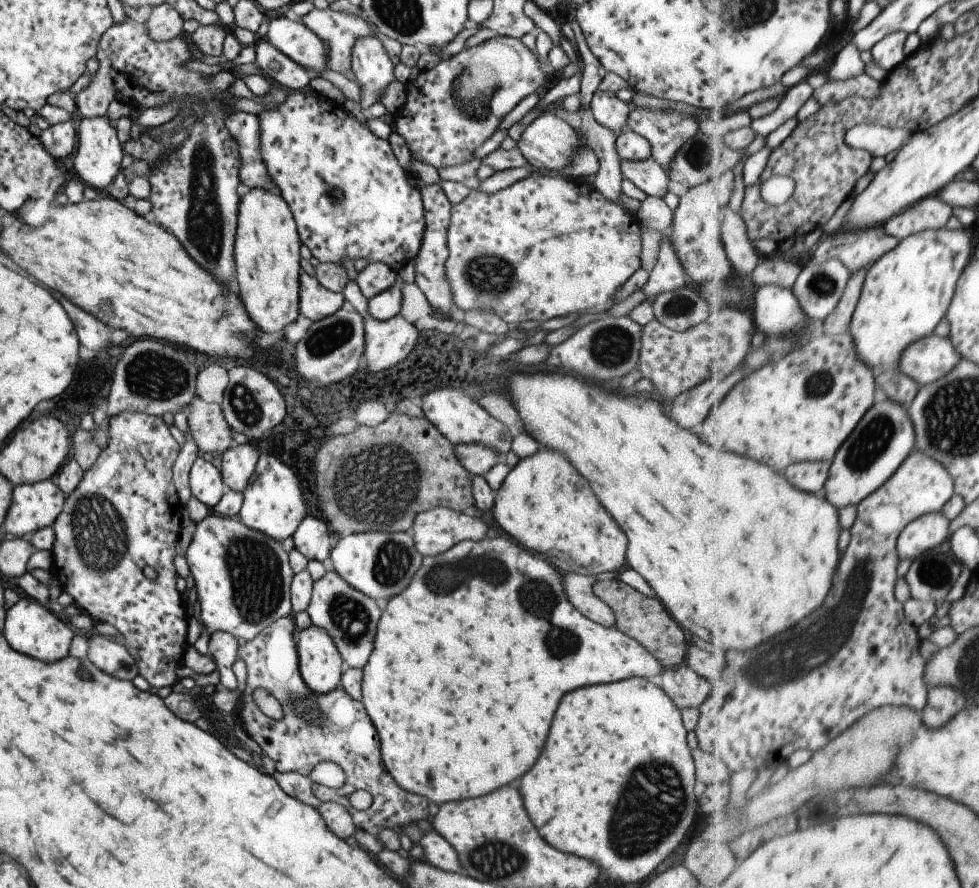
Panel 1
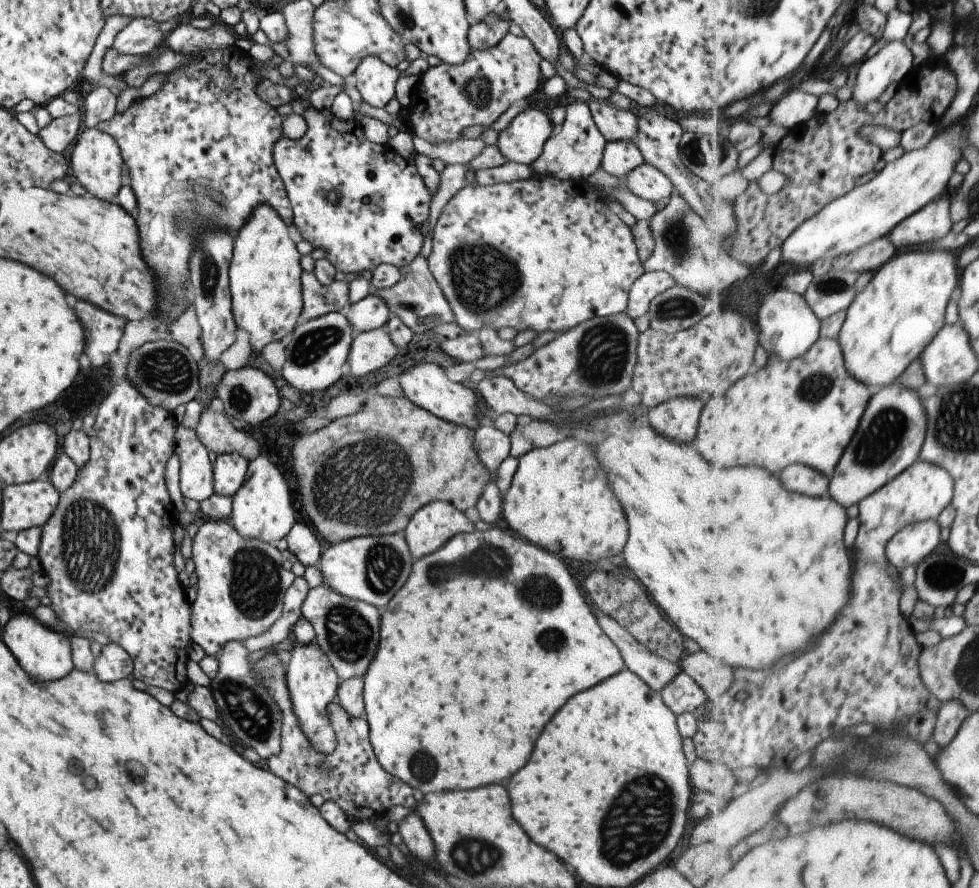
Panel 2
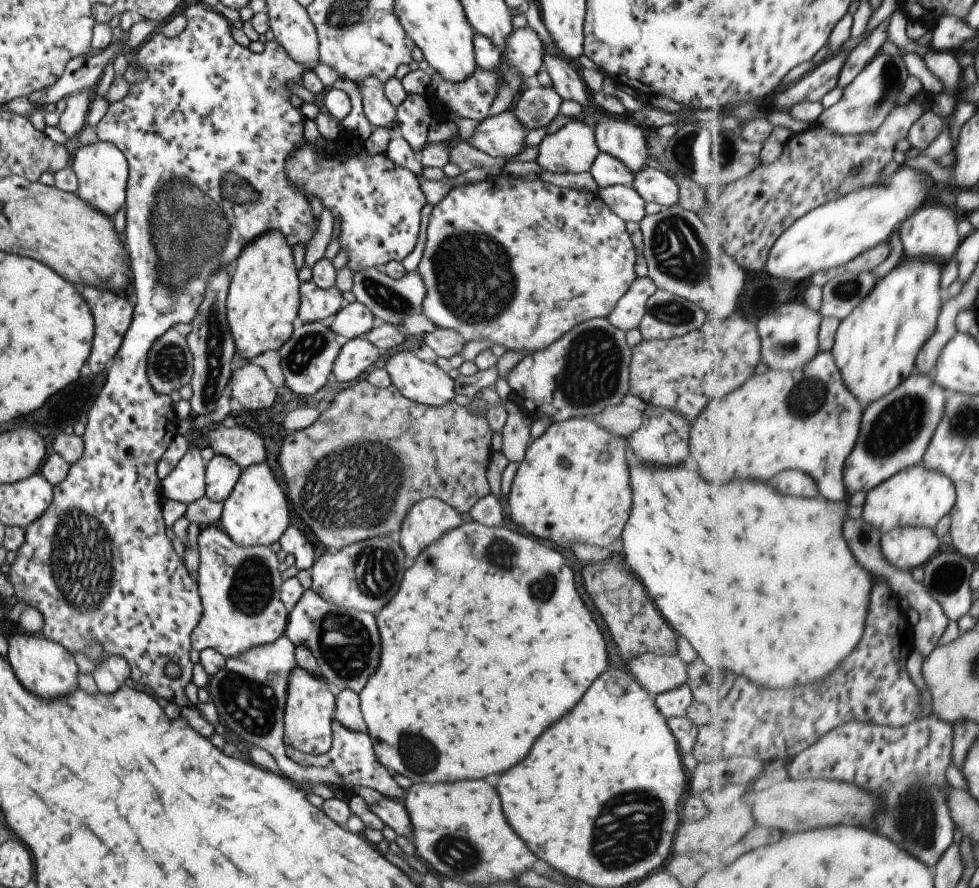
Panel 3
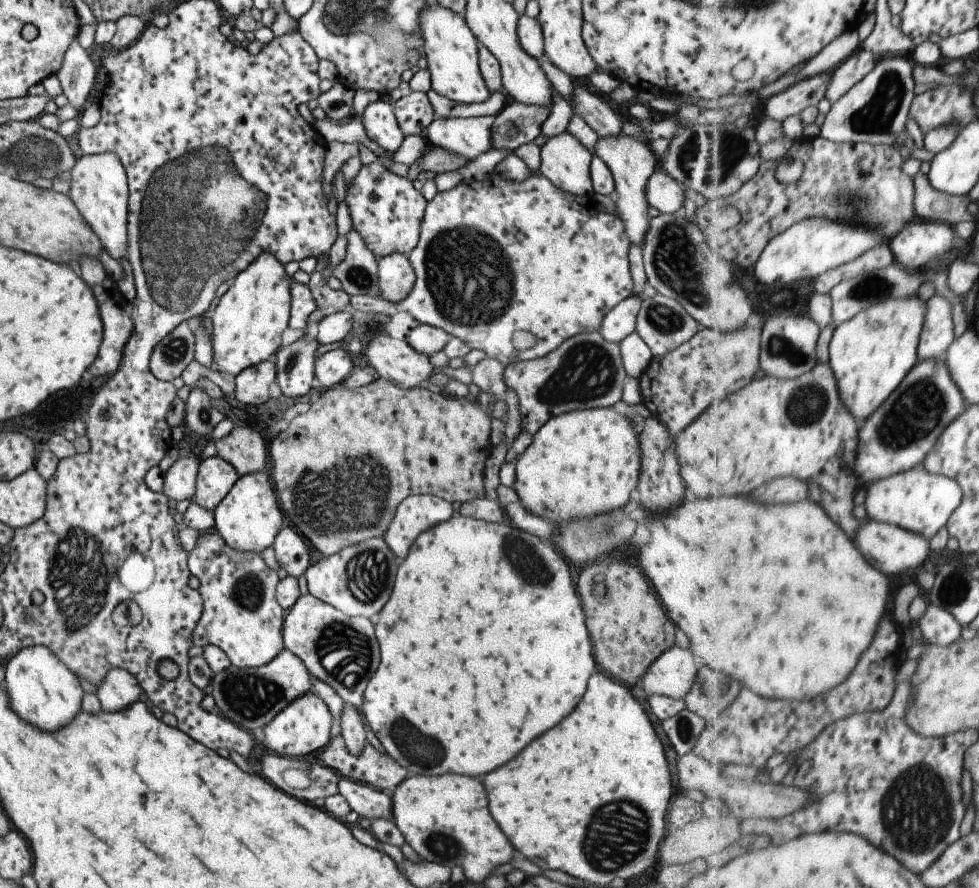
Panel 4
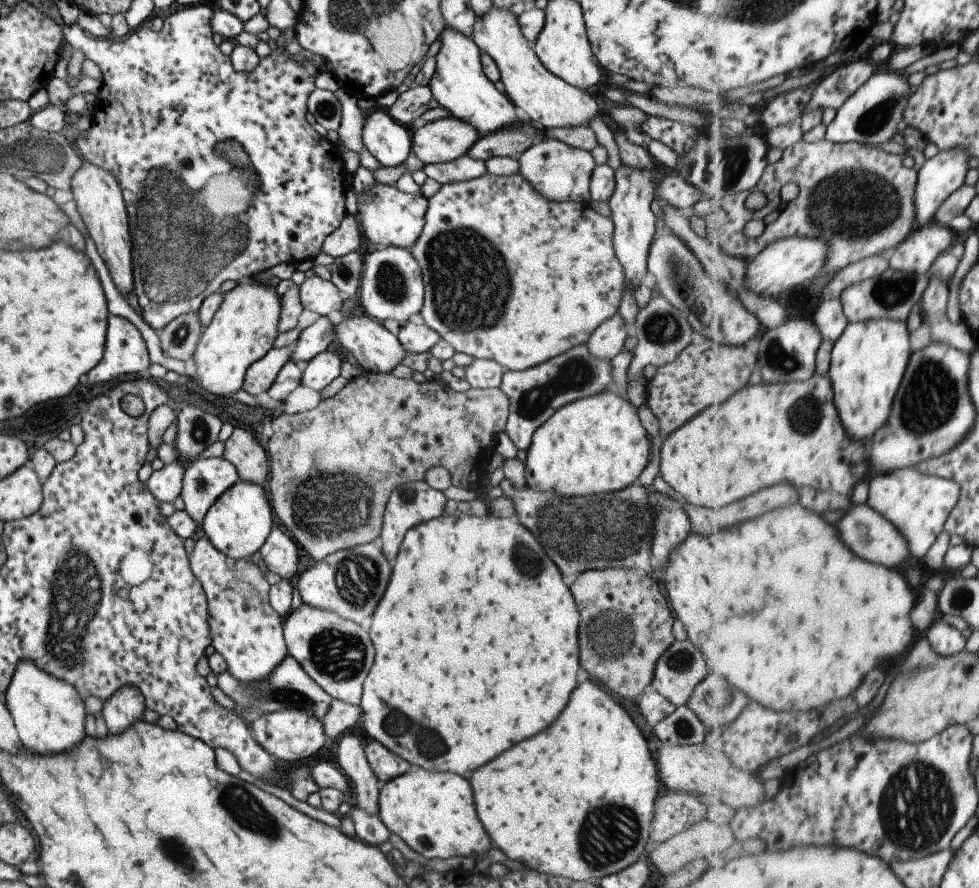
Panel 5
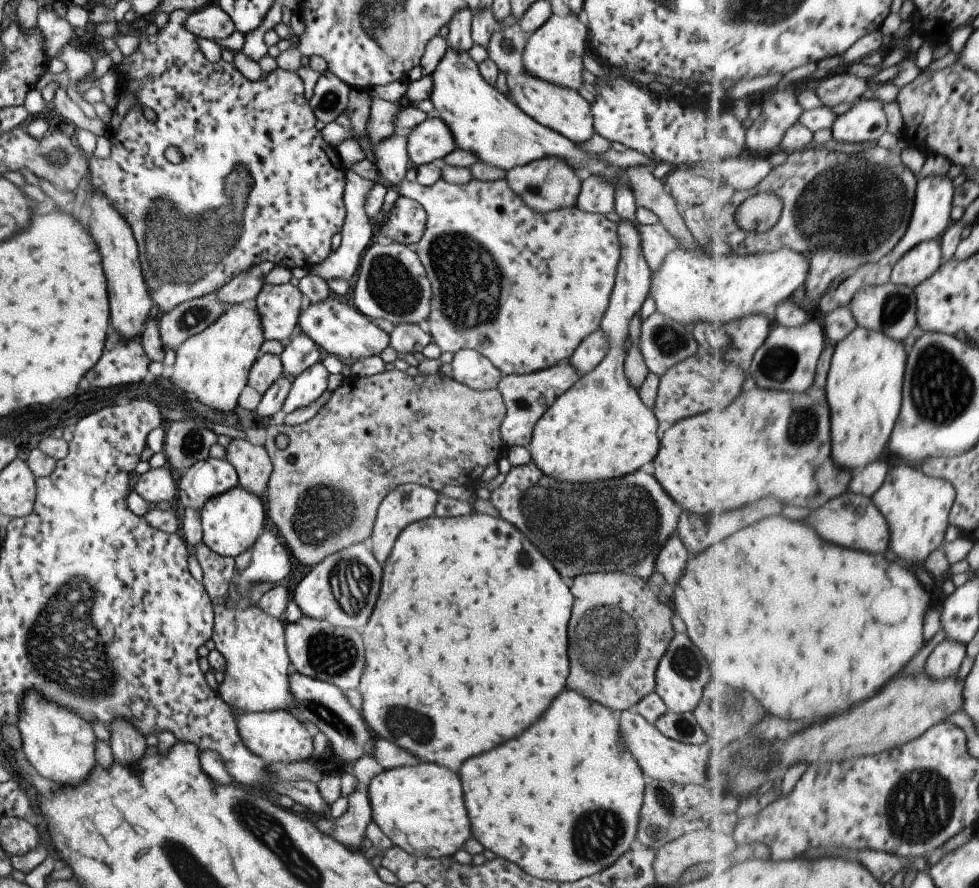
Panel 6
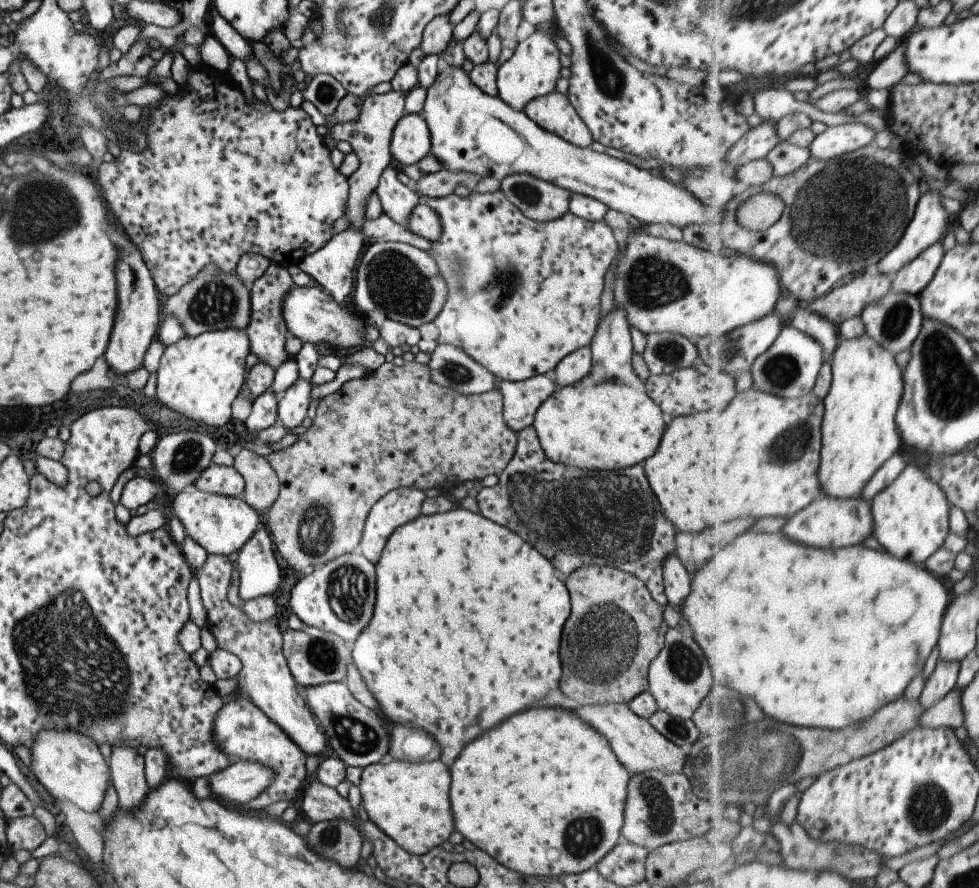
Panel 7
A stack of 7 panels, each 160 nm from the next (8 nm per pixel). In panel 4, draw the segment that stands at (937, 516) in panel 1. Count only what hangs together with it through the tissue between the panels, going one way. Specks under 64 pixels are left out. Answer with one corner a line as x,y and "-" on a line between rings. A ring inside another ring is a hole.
869,518
862,520
859,530
855,533
855,542
861,546
861,552
867,554
871,564
875,564
879,570
883,570
887,576
903,574
907,570
919,568
929,552
931,552
930,540
922,534
912,530
905,530
903,527
891,523
880,523

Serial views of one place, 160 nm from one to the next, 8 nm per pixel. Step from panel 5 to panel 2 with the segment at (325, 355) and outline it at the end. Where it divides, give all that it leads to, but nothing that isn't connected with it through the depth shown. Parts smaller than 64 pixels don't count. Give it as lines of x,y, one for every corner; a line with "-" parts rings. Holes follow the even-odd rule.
385,325
375,330
353,334
346,359
348,374
365,376
379,370
386,366
397,352
398,349
389,340

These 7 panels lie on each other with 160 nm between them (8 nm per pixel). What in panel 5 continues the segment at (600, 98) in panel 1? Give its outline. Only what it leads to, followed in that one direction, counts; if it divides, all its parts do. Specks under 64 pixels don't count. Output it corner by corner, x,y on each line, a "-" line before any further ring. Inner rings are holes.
621,164
614,170
614,189
607,199
612,228
612,247
624,272
624,285
635,290
646,273
646,258
657,218
653,209
654,183
647,169
636,169

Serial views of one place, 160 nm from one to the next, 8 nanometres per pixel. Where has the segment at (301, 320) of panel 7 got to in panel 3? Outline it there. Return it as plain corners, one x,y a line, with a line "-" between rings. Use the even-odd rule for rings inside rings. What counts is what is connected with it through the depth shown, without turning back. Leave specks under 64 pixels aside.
395,352
383,366
391,385
407,400
426,406
453,401
454,380
435,363
423,362
412,352

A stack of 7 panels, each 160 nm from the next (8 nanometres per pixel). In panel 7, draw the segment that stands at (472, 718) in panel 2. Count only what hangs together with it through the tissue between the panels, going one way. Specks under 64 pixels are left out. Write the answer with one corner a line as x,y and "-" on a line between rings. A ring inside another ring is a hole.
455,509
431,516
419,516
401,526
398,526
388,536
384,544
379,562
375,564
375,608
373,616
369,620
369,626
359,632
359,638
354,638
352,644
352,664
356,666
363,684
374,696
378,704
378,713
383,720
387,720
391,726
401,725
408,729
425,730
429,736
433,736
441,748
439,760
449,768
459,754
459,750
477,738
479,734
495,728
505,718
523,712
525,708
531,708
543,700
543,696
557,688
559,676
561,676
561,664
559,664
559,640
561,640
561,626
567,618
570,610
570,598
564,583
559,582
553,576
553,566
527,542
523,542
516,532
507,527
487,520
483,515
470,512
465,509
-
431,704
439,704
439,710
443,710
443,718
449,720
431,720

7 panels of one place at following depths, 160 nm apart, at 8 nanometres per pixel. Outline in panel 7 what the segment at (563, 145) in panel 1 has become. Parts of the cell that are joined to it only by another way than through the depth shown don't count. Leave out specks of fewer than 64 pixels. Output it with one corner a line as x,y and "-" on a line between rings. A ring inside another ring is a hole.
410,113
395,124
390,138
392,161
397,165
417,164
430,152
430,134
424,118

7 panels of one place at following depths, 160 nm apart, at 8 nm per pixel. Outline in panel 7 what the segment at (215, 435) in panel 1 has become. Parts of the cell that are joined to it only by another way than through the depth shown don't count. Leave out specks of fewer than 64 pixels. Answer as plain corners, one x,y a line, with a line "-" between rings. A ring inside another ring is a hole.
244,448
232,459
232,467
244,480
241,498
256,512
265,512
279,492
275,471
265,457

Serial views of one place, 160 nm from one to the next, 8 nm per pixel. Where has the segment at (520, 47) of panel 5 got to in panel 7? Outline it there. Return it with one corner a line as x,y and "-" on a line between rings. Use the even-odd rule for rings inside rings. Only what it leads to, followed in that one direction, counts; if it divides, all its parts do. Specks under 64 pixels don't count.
551,91
532,98
522,110
537,126
573,146
589,147
593,137
585,123
570,105
566,94

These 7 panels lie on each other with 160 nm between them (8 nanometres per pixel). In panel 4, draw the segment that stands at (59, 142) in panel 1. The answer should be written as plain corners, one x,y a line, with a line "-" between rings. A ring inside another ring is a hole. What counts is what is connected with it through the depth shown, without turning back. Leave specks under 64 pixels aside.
74,38
62,56
62,63
56,76
62,88
62,94
77,114
83,110
91,96
91,88
95,82
96,67
91,63

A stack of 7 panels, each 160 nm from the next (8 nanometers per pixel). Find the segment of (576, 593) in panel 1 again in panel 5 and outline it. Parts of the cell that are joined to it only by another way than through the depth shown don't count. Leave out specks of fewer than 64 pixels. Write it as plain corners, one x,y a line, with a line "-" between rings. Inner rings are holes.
686,639
683,642
674,640
654,664
654,671
650,680
649,689
662,694
675,706
685,705
692,690
699,681
707,674
703,657
696,648

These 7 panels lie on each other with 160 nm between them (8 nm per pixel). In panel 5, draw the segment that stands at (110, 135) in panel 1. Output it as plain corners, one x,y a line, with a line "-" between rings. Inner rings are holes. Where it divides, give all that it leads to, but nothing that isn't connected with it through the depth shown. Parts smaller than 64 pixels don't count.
85,160
79,170
70,178
70,191
75,200
77,214
87,229
88,236
93,240
95,248
103,260
117,290
125,300
126,293
132,290
131,243
128,231
128,216
124,207
121,189
104,168
95,166

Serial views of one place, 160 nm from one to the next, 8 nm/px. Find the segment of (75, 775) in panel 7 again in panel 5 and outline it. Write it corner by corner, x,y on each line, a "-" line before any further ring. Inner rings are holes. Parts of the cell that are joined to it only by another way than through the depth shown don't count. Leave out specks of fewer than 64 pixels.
17,661
3,693
5,708
25,749
37,754
66,753
86,736
82,698
71,684
37,668
33,661

